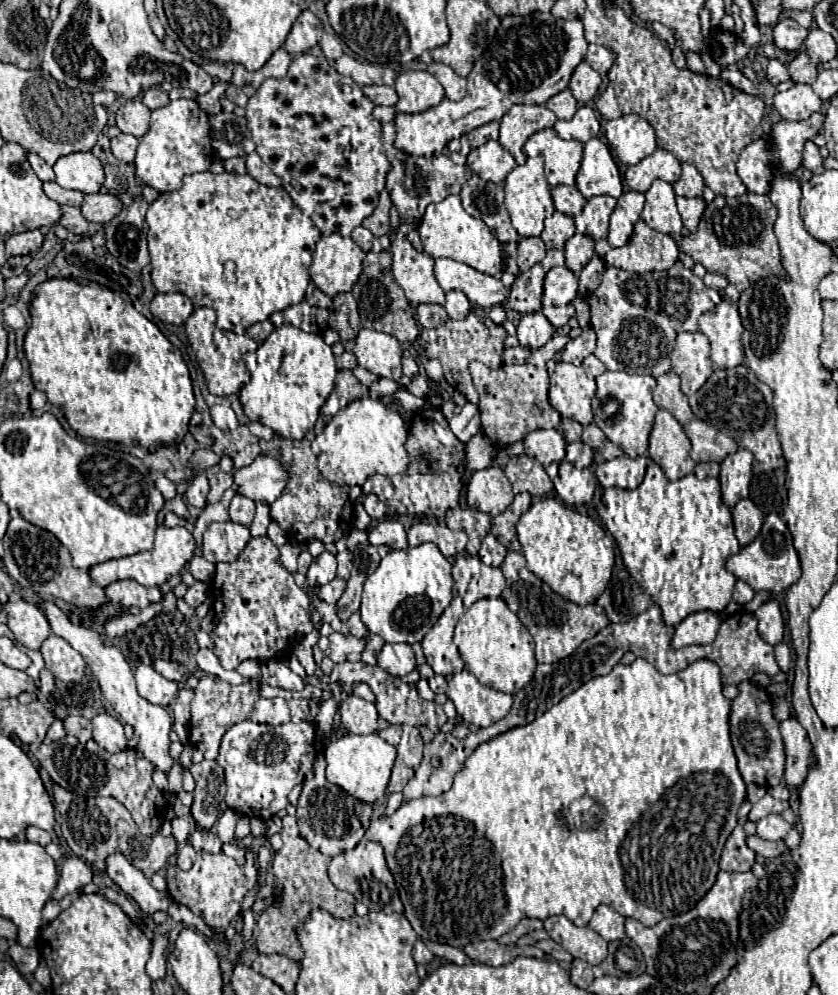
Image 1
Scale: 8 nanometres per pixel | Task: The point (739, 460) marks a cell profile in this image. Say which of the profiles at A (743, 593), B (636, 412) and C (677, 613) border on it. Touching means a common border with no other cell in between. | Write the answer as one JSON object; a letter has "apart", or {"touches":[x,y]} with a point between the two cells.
{"A":"apart","B":"apart","C":{"touches":[720,495]}}

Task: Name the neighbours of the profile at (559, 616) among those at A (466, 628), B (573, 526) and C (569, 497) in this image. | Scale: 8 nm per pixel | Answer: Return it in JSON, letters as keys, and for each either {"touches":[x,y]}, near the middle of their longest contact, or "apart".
{"A":{"touches":[522,625]},"B":{"touches":[550,586]},"C":"apart"}

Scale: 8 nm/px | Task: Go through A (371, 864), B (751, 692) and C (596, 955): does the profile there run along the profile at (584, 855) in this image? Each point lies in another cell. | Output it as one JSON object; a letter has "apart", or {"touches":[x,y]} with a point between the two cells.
{"A":{"touches":[389,870]},"B":{"touches":[732,746]},"C":{"touches":[567,918]}}

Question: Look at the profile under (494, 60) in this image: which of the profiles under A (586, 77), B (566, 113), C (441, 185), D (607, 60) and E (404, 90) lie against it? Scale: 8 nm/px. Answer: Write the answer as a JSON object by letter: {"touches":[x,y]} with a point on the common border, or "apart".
{"A":{"touches":[573,71]},"B":{"touches":[554,95]},"C":{"touches":[406,151]},"D":{"touches":[587,50]},"E":{"touches":[425,109]}}

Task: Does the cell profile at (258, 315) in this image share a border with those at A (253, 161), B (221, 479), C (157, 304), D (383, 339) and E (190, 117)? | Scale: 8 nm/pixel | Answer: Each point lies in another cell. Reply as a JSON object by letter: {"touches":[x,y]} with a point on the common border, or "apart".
{"A":{"touches":[262,183]},"B":"apart","C":{"touches":[180,293]},"D":"apart","E":{"touches":[182,181]}}

